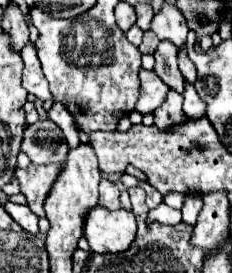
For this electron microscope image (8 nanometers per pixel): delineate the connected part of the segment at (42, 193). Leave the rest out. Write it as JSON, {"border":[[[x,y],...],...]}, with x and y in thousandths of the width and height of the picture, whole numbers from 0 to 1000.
{"border":[[[198,601],[198,608],[147,608],[69,630],[69,659],[95,689],[95,711],[121,725],[121,755],[155,791],[190,791],[190,733],[224,696],[224,674],[241,667],[250,637],[267,630],[259,601]]]}

